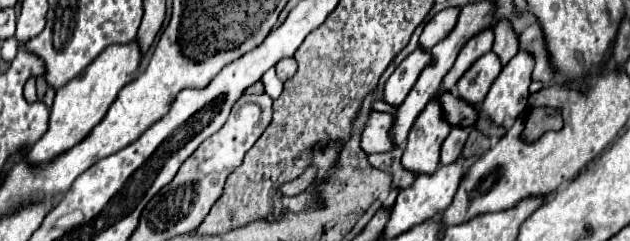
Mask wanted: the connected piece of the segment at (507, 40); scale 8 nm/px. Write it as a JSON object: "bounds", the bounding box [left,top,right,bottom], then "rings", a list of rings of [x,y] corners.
{"bounds":[493,21,519,65],"rings":[[[499,21],[493,31],[495,31],[493,51],[501,57],[501,63],[505,65],[505,61],[509,61],[519,51],[519,35],[511,27],[511,21]]]}

